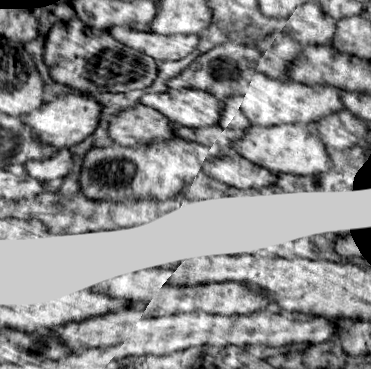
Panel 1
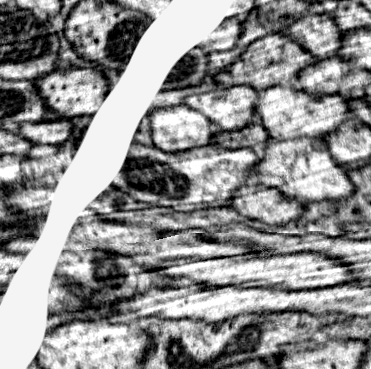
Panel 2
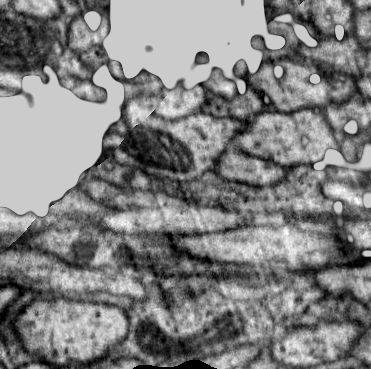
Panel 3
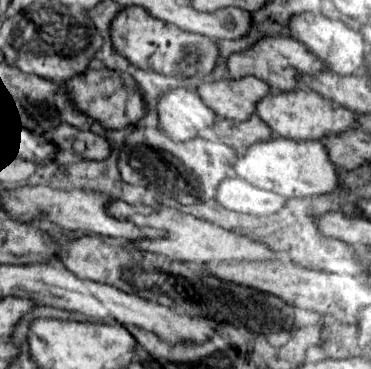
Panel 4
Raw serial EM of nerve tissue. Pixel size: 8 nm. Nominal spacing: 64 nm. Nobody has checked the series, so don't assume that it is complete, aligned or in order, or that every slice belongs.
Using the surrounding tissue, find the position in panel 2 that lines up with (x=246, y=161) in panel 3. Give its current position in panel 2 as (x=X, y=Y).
(x=250, y=196)

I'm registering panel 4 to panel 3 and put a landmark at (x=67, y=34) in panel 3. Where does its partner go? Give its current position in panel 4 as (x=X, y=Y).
(x=116, y=29)

